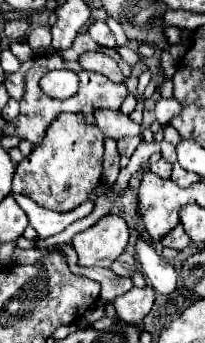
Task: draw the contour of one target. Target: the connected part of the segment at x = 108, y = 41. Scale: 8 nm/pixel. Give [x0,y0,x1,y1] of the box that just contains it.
[90,19,116,47]

